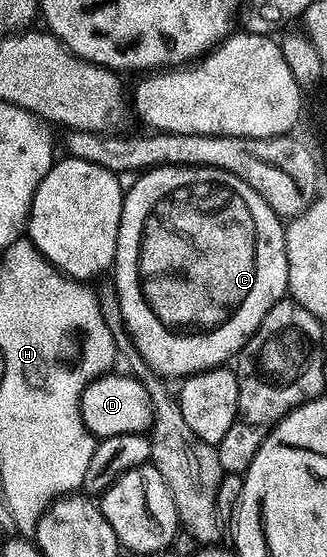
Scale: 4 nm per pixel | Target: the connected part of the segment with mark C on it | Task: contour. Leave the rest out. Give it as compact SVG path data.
M164 166L149 168L136 175L134 186L126 189L123 198L121 226L117 230L117 250L113 263L115 263L113 279L123 324L127 327L127 332L131 335L131 340L137 346L143 361L163 378L168 378L167 376L186 378L194 376L197 372L205 372L208 368L226 365L232 358L238 357L239 351L247 345L247 339L261 326L265 314L269 314L269 310L273 310L273 306L288 295L287 238L284 221L267 205L265 198L257 194L257 190L253 190L232 172L220 168Z

